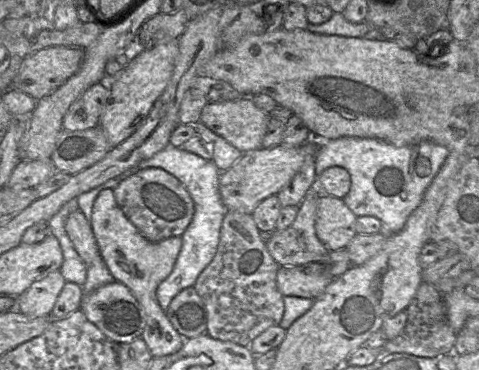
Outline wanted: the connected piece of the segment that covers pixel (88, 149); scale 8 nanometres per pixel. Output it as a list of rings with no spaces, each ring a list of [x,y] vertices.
[[[99,126],[78,131],[62,129],[50,159],[58,171],[74,175],[102,160],[111,149]]]

